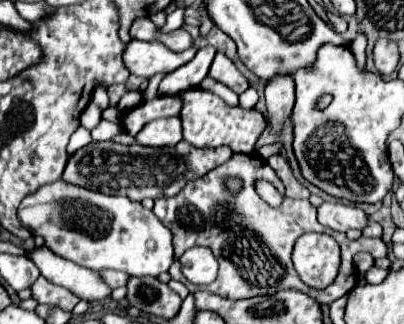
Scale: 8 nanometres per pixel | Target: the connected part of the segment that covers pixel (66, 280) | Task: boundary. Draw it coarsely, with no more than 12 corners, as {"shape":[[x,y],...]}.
{"shape":[[46,246],[28,256],[46,280],[88,302],[112,292],[94,270]]}

